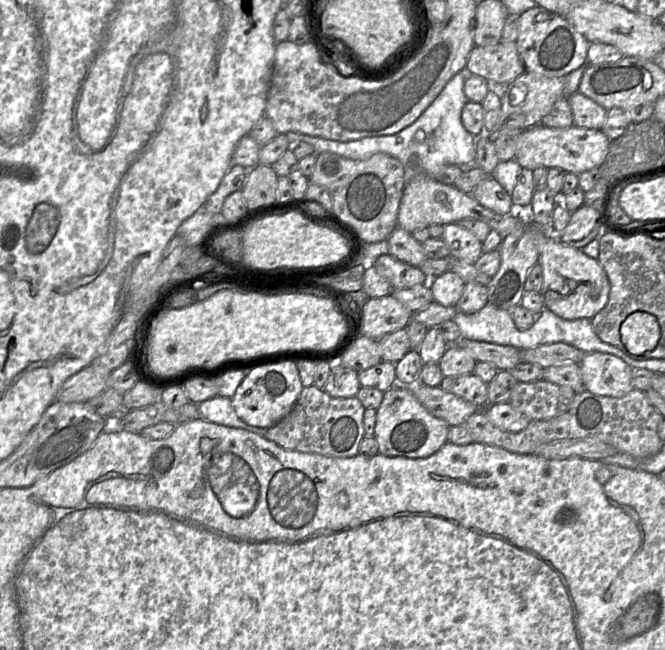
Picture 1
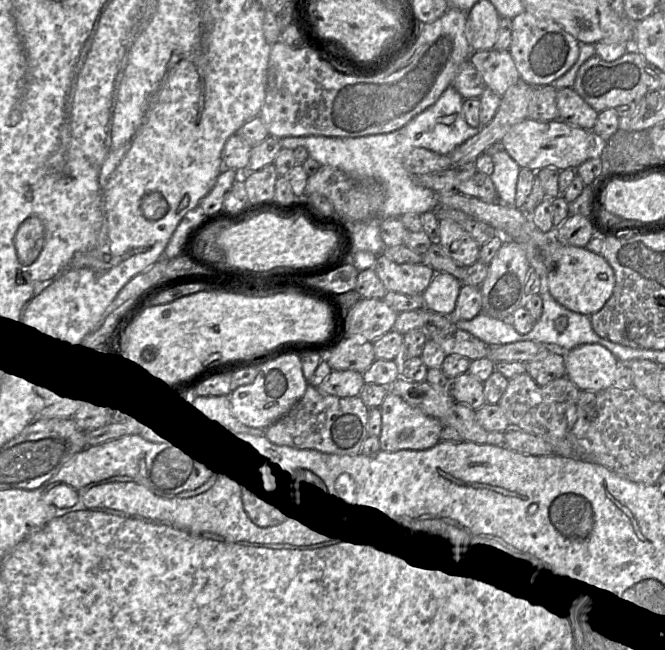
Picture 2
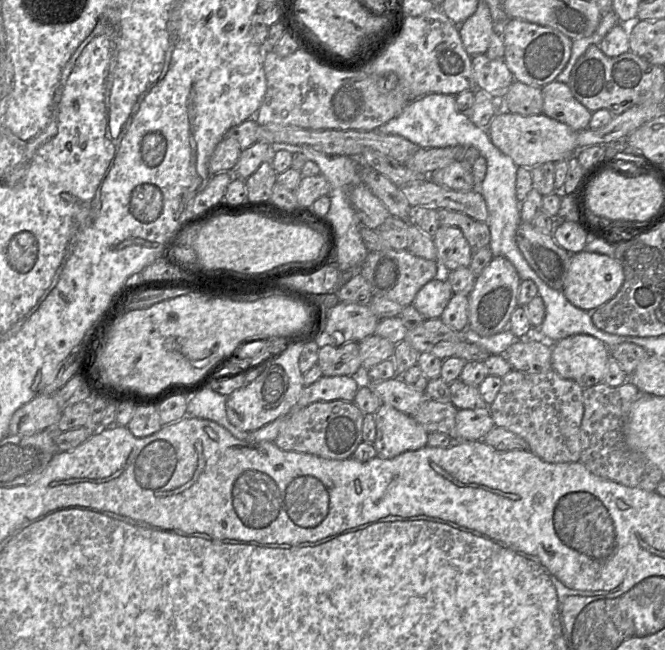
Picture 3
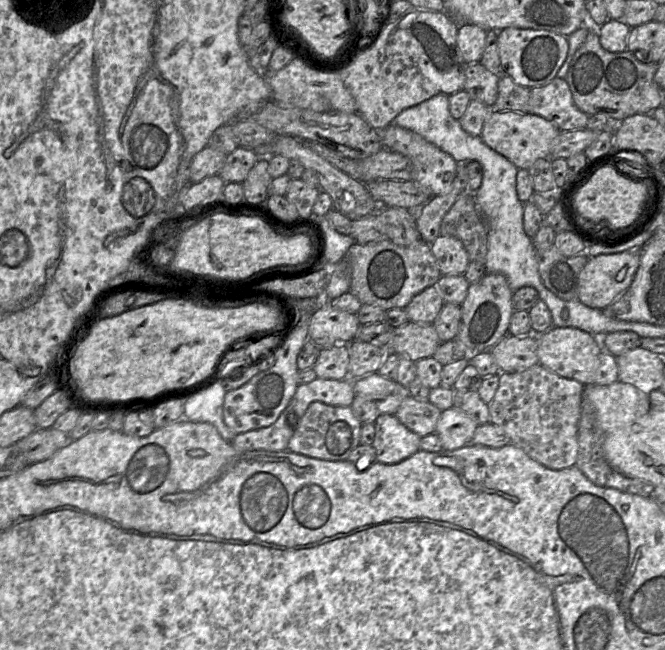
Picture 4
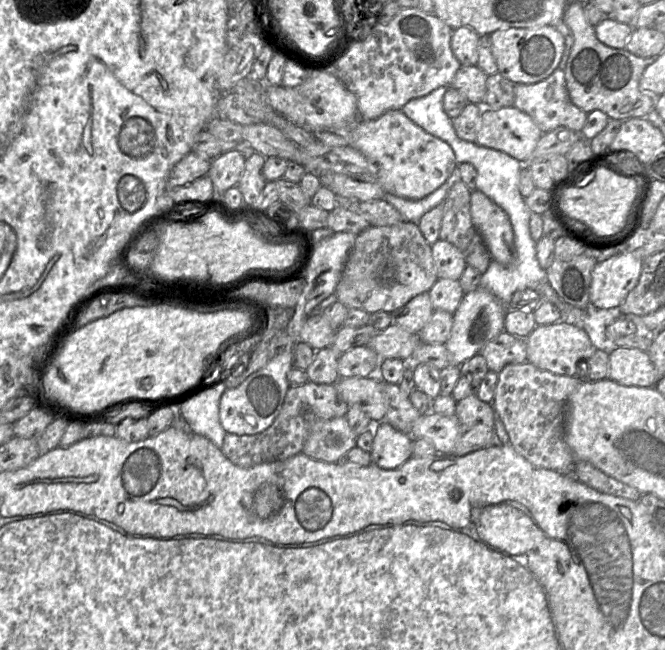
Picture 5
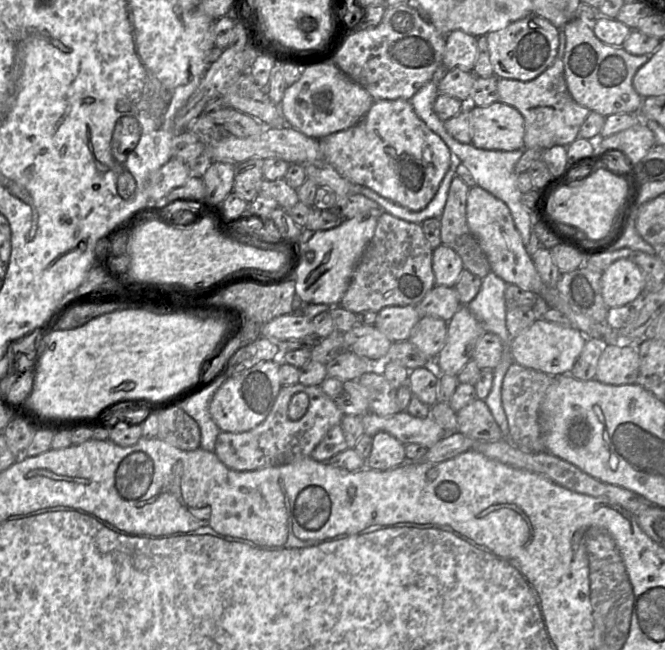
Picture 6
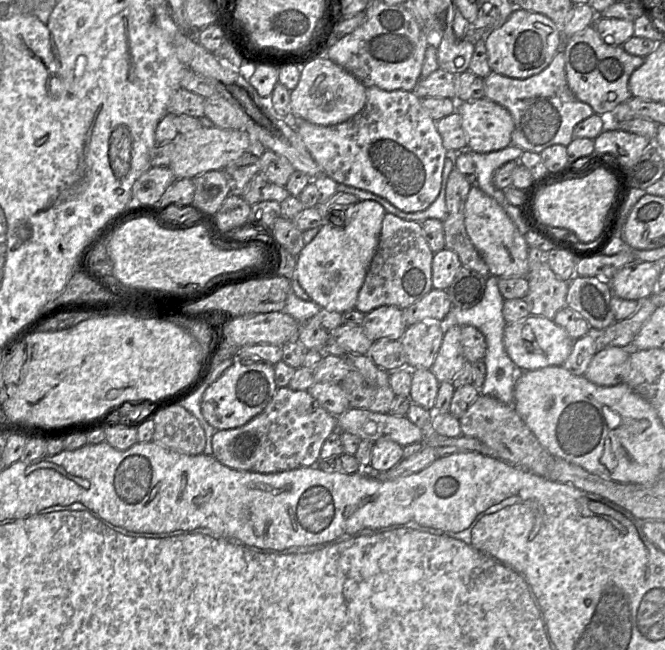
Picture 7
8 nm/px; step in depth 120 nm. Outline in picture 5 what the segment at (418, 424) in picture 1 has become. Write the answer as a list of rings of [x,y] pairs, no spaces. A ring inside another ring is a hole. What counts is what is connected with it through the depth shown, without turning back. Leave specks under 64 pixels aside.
[[[387,421],[374,426],[371,450],[372,464],[385,470],[394,470],[413,457],[414,440]]]

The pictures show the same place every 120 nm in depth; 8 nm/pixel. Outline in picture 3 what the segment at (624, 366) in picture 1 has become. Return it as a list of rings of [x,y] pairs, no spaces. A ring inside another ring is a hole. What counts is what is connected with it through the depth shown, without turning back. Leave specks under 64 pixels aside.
[[[572,335],[552,344],[552,370],[583,389],[602,383],[610,358],[610,349],[590,335]]]

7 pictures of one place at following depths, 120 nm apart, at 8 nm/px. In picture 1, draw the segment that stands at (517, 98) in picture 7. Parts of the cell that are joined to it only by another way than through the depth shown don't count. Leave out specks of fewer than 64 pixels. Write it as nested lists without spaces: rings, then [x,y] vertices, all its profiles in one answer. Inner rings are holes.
[[[580,92],[568,97],[575,126],[589,129],[602,129],[607,111],[601,105]]]

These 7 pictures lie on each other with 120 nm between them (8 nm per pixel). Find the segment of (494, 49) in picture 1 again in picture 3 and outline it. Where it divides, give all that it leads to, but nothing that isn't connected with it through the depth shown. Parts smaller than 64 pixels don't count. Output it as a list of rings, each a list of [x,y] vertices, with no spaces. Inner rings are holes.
[[[486,54],[472,57],[475,86],[484,90],[496,102],[503,100],[514,77],[508,69],[504,58],[490,59]]]

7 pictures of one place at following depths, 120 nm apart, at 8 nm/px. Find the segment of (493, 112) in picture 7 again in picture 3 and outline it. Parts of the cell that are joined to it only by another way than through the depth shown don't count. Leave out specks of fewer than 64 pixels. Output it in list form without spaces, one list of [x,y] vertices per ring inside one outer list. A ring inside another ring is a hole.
[[[501,110],[489,124],[487,132],[492,143],[518,167],[533,168],[546,162],[567,160],[578,151],[576,143],[578,132],[545,114],[523,116]]]

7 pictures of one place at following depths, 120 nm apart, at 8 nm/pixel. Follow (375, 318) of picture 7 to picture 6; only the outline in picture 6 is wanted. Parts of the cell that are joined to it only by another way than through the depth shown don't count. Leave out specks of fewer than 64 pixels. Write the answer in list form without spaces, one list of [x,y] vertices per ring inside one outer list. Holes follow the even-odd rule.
[[[388,306],[377,313],[374,326],[378,328],[391,343],[408,341],[412,328],[420,318],[416,306]]]

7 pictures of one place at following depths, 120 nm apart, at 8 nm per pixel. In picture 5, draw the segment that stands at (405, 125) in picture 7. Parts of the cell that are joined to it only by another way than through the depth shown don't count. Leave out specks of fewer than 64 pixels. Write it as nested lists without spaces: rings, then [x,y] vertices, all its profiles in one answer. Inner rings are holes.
[[[401,110],[387,111],[373,120],[358,118],[358,122],[350,131],[349,146],[360,151],[377,166],[376,179],[384,192],[401,198],[422,199],[438,189],[450,177],[458,175],[459,164],[450,145],[413,123]]]

